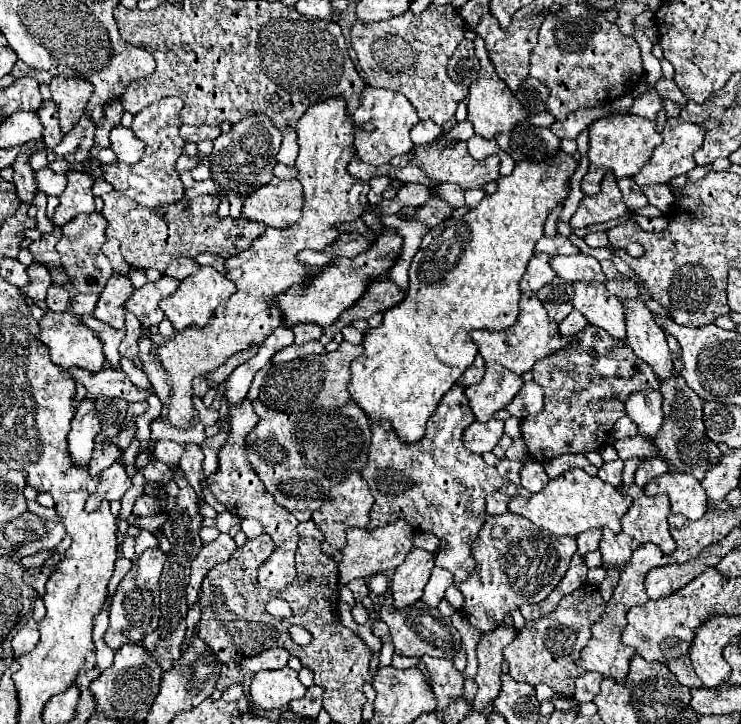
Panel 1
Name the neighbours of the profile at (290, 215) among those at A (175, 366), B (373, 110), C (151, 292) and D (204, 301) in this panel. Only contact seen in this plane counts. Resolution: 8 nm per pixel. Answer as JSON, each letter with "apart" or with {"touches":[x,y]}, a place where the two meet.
{"A":{"touches":[300,209]},"B":"apart","C":"apart","D":"apart"}

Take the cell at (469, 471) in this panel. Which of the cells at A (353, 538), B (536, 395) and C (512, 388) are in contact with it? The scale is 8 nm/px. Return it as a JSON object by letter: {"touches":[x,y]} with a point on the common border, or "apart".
{"A":{"touches":[395,522]},"B":"apart","C":{"touches":[468,404]}}

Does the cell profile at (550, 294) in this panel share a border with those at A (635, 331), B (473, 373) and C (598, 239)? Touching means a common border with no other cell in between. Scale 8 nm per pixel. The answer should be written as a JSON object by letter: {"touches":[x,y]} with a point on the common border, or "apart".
{"A":"apart","B":"apart","C":"apart"}

